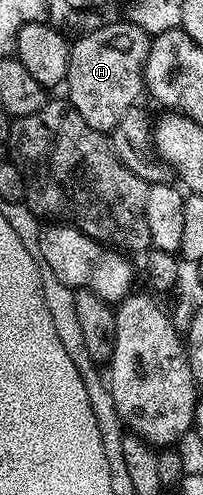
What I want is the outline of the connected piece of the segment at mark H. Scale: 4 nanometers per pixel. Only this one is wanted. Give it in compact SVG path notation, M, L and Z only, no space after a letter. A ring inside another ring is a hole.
M104 22L93 34L78 37L71 44L65 81L66 99L93 126L93 130L110 134L121 122L125 110L136 107L139 91L144 91L143 63L151 48L148 33L135 22Z

